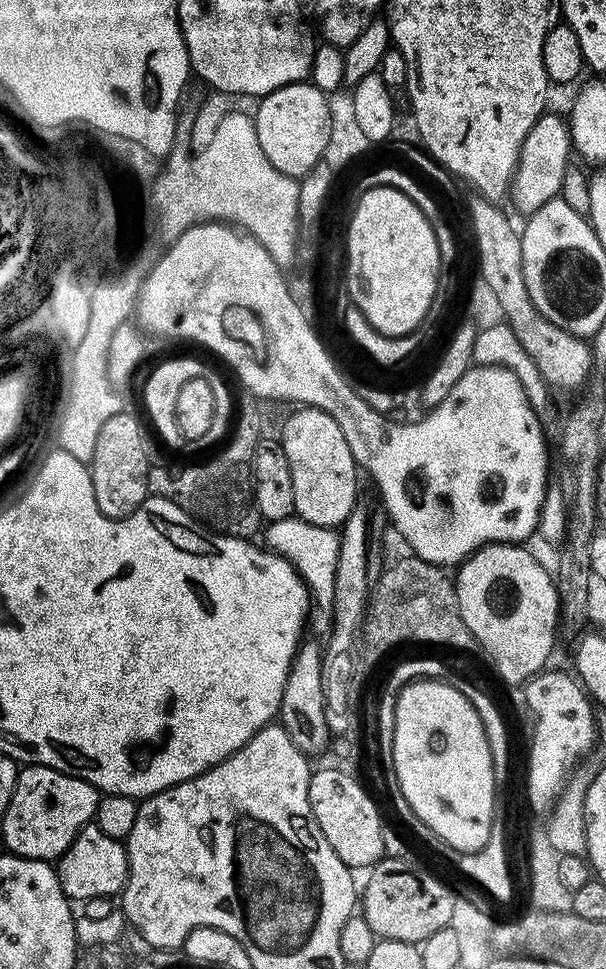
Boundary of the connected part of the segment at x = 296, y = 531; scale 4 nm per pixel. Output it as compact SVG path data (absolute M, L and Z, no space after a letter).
M293 514L285 520L271 521L263 529L263 536L265 540L263 543L271 551L277 552L279 556L286 557L295 566L296 573L307 584L311 599L314 601L315 632L322 634L321 637L324 638L330 636L332 633L332 603L334 602L334 570L338 566L338 546L340 545L337 529L314 526Z

